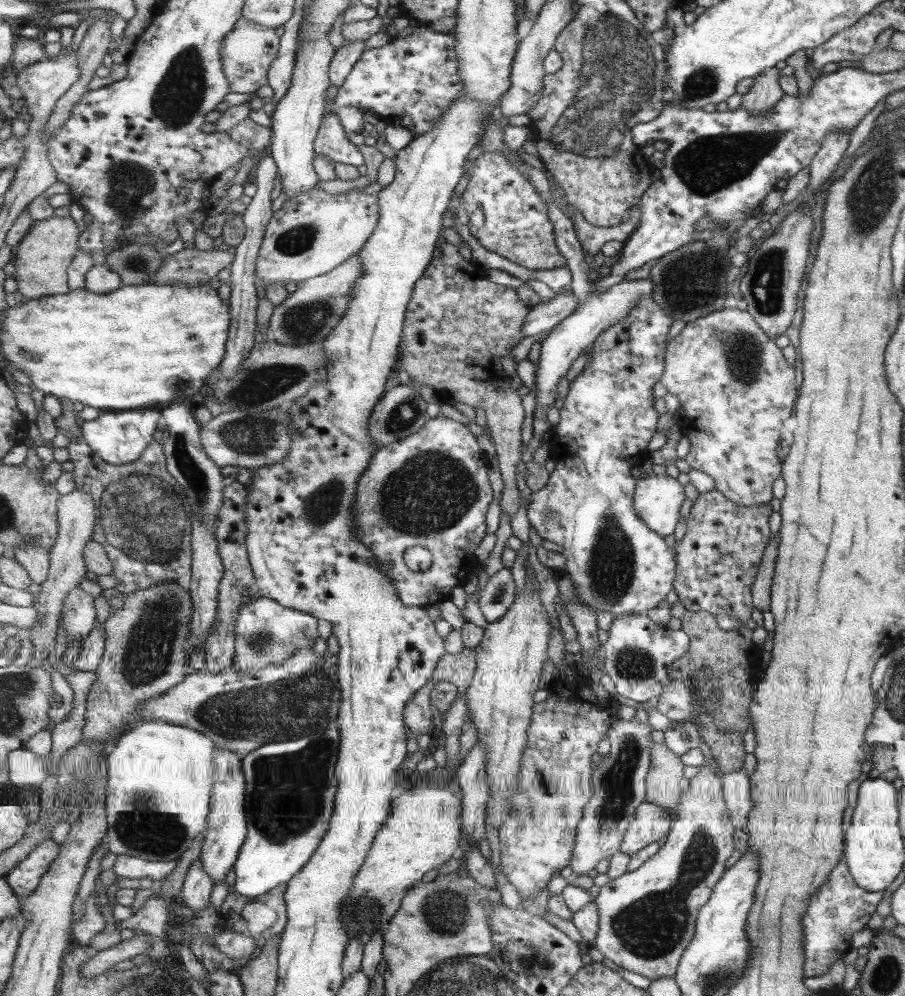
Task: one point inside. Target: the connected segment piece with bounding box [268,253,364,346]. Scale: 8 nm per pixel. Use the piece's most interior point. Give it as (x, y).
(311, 313)

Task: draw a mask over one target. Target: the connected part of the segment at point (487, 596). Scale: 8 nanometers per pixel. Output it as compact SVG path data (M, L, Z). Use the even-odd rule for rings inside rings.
M502 568L487 581L479 598L479 608L486 622L495 622L508 611L514 601L515 584L509 569Z

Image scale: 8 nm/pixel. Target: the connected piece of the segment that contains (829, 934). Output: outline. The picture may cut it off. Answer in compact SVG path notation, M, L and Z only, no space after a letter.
M841 861L829 873L827 883L811 894L809 907L801 917L803 931L804 974L821 976L829 970L833 962L843 958L850 950L851 935L867 928L869 916L875 912L877 902L882 900L883 891L869 893L857 887L849 875L848 867Z

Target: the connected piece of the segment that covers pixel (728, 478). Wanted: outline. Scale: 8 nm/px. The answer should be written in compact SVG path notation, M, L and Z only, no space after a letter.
M723 307L721 310L713 311L686 323L679 334L674 336L667 344L667 349L664 352L664 369L659 382L665 387L667 394L673 394L679 400L679 408L684 410L684 415L682 415L677 423L679 423L681 430L684 432L682 437L689 440L689 451L684 457L689 468L708 475L714 481L714 489L738 505L748 507L753 505L759 506L761 503L769 503L772 499L771 484L777 480L777 476L782 472L781 462L779 462L779 458L775 454L775 448L779 444L779 428L783 426L783 420L791 416L793 402L798 397L793 366L789 366L783 360L781 350L769 340L768 335L760 329L760 325L752 318L752 315L747 310L743 311L736 308Z

